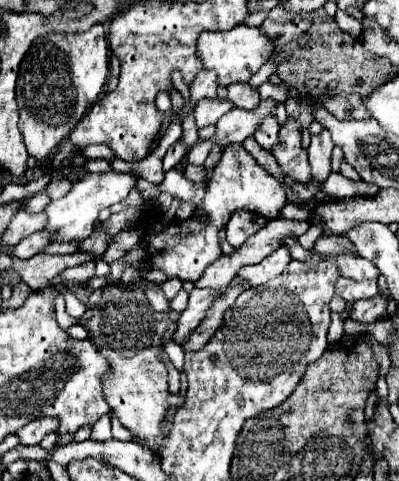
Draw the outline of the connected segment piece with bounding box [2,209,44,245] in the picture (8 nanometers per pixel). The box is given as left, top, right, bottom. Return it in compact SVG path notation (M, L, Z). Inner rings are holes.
M20 209L14 215L14 219L10 221L10 225L2 237L2 245L16 245L20 239L24 239L36 231L42 231L42 229L44 229L44 213L30 215Z

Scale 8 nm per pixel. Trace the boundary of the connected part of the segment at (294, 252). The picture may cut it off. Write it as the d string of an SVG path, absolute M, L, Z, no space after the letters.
M294 236L287 237L282 245L285 245L290 252L292 259L298 259L298 261L304 261L308 265L316 265L322 257L320 255L310 255L310 251L306 251Z

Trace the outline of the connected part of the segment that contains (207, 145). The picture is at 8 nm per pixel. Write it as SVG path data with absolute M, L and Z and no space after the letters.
M205 140L204 143L198 143L194 148L192 147L189 153L187 154L187 161L186 163L192 165L203 165L204 161L210 152L212 147L211 140Z

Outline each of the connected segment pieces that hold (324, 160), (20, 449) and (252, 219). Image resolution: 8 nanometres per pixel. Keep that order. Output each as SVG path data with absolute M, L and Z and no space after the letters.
M322 129L322 133L312 137L312 143L308 147L310 155L310 167L312 167L312 179L326 181L330 175L330 153L334 149L332 137L328 135L328 129Z
M20 444L18 447L10 449L8 455L2 457L2 461L4 461L4 463L12 463L12 461L18 459L43 461L46 455L47 450L41 448L40 445L25 446Z
M236 211L236 215L232 215L232 219L226 225L226 239L228 243L238 249L250 235L254 235L262 225L266 223L266 219L252 215L250 211Z

